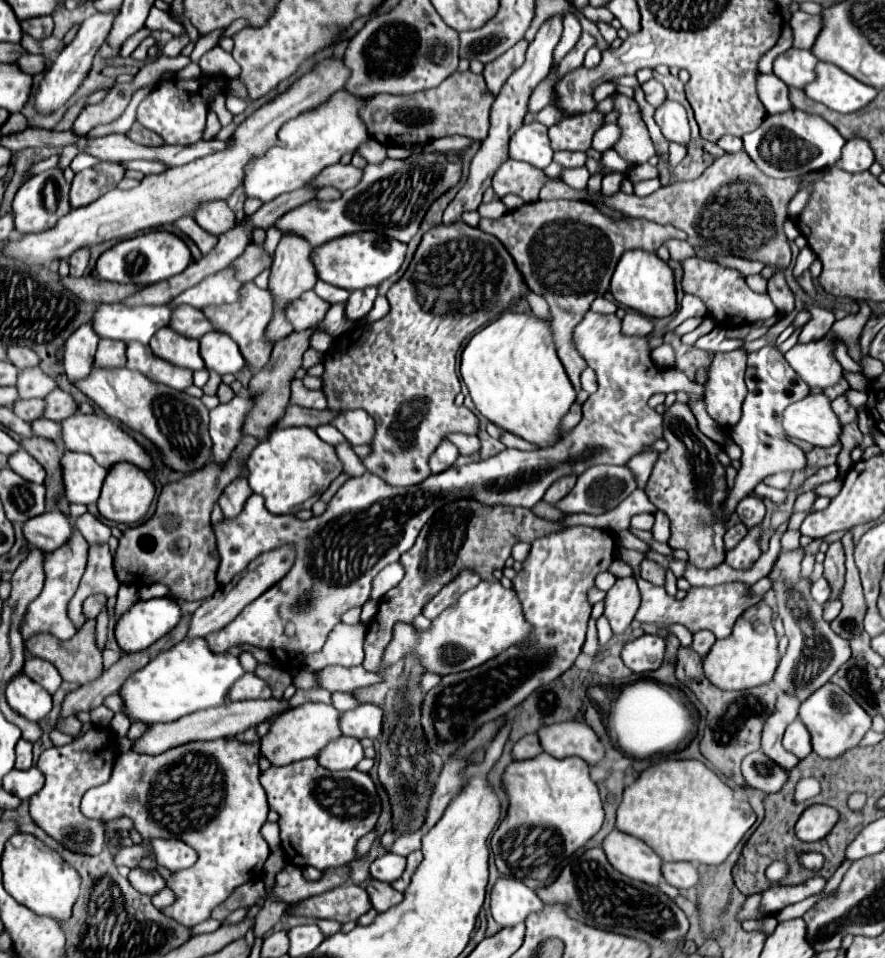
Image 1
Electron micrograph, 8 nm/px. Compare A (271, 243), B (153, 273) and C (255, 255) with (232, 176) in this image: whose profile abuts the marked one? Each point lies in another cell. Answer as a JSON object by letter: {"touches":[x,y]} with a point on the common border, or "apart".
{"A":"apart","B":{"touches":[136,234]},"C":"apart"}

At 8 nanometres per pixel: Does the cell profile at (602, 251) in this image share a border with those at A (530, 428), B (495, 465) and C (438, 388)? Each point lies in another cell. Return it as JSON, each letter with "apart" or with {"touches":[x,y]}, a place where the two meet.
{"A":{"touches":[560,359]},"B":{"touches":[573,342]},"C":{"touches":[508,252]}}

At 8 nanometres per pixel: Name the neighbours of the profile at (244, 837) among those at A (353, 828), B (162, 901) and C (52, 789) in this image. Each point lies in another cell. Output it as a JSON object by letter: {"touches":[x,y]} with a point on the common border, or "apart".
{"A":{"touches":[264,790]},"B":{"touches":[174,897]},"C":{"touches":[94,787]}}

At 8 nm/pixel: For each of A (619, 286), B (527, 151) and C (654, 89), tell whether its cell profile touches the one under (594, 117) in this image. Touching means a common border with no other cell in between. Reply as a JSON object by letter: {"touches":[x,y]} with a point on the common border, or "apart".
{"A":"apart","B":{"touches":[549,141]},"C":"apart"}

